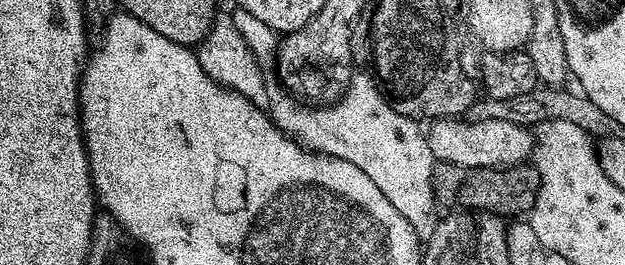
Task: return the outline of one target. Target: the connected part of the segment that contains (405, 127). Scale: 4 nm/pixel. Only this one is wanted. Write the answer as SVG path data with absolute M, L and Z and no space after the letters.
M362 71L352 76L343 96L324 109L308 107L303 103L295 105L296 98L290 92L279 89L270 90L269 116L284 133L297 138L316 153L340 157L342 161L353 163L353 167L365 171L365 175L381 187L381 195L385 195L385 199L389 199L389 203L393 203L393 207L409 219L420 238L433 235L437 224L437 206L431 176L437 162L431 154L427 133L419 130L422 129L420 122L412 117L397 115L397 111L393 111L383 98L375 80Z

